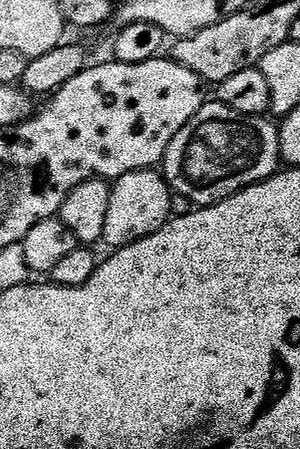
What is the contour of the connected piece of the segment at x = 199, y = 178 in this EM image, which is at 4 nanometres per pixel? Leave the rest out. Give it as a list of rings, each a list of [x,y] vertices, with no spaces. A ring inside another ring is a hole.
[[[205,102],[203,109],[170,141],[162,174],[175,194],[190,197],[197,208],[212,207],[242,189],[277,174],[281,166],[280,128],[271,118],[234,113],[226,105]]]

